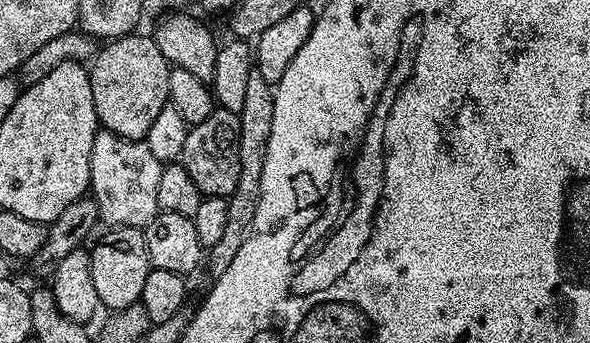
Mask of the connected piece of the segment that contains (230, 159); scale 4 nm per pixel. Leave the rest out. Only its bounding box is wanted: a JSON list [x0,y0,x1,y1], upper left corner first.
[179,107,239,196]

